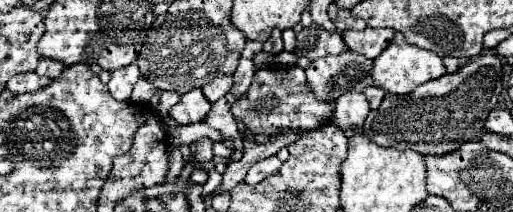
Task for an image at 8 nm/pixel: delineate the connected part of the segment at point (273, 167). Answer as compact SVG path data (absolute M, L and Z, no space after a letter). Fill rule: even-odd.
M276 155L266 157L266 159L254 163L254 165L248 169L248 173L246 173L246 177L244 177L244 183L248 183L248 185L256 185L256 183L264 181L268 175L276 173L276 171L280 169L280 165L282 165L282 161L280 161Z

